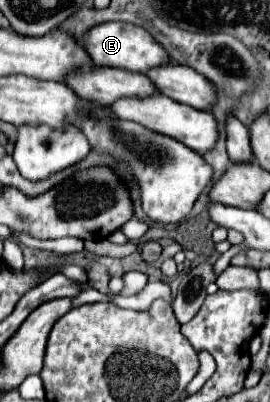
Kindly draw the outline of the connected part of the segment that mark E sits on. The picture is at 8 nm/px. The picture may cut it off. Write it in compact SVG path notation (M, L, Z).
M107 22L107 24L99 24L91 28L87 36L83 36L83 48L89 54L89 58L93 60L93 64L123 68L123 70L141 72L141 74L145 74L153 66L169 62L167 52L163 52L163 48L159 48L159 44L151 40L149 32L145 32L139 26L127 24L127 22Z

